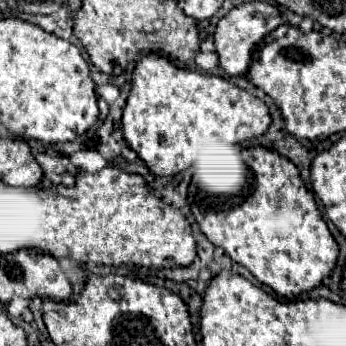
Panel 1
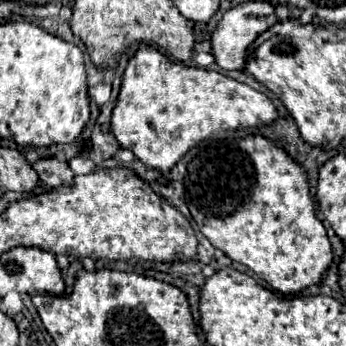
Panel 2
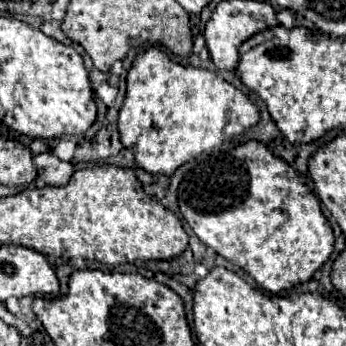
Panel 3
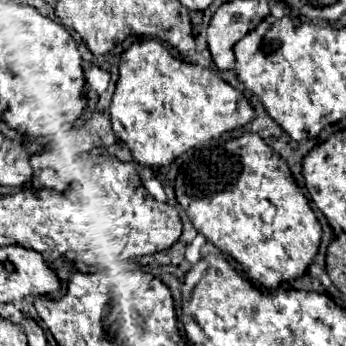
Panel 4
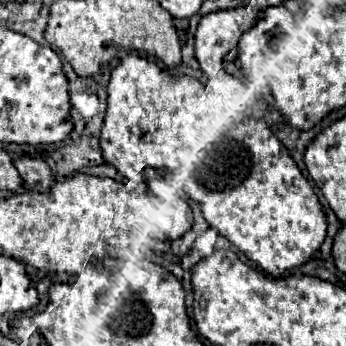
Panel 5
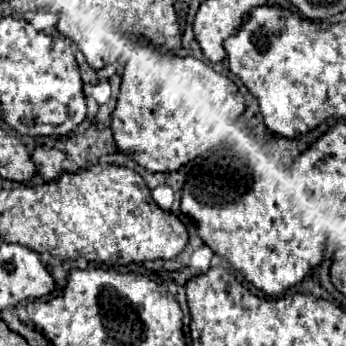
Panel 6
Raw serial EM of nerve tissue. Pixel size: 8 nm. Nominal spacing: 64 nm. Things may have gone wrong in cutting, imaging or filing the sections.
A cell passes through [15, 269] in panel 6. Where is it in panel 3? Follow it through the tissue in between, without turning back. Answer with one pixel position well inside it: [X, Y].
[17, 271]

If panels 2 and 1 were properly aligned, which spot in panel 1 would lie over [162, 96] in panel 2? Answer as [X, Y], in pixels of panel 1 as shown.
[169, 103]

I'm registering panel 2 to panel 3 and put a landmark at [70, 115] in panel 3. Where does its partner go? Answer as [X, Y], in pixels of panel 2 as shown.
[61, 119]

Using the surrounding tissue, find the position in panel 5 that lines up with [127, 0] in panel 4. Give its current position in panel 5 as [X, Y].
[117, 18]

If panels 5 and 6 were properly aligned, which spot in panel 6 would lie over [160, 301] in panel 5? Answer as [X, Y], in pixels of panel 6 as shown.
[160, 319]

